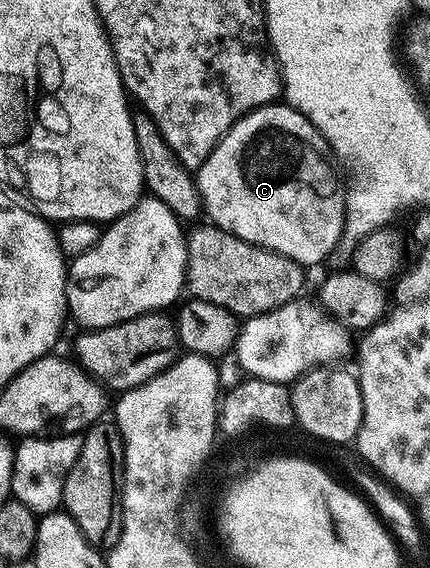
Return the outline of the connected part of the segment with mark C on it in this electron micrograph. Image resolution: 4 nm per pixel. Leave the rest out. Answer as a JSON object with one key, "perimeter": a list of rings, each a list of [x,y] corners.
{"perimeter":[[[271,103],[261,105],[259,109],[254,109],[251,113],[246,113],[237,121],[233,127],[221,137],[214,150],[206,156],[204,163],[197,166],[196,186],[198,189],[198,198],[202,201],[202,209],[207,213],[209,220],[218,225],[224,231],[244,239],[250,245],[259,245],[261,249],[270,249],[282,257],[287,257],[298,262],[303,267],[309,265],[318,265],[326,256],[338,246],[338,239],[342,233],[342,223],[346,218],[346,198],[344,196],[344,185],[340,180],[339,170],[332,160],[331,146],[328,144],[321,131],[315,127],[305,115],[298,112],[290,106],[289,103]]]}

